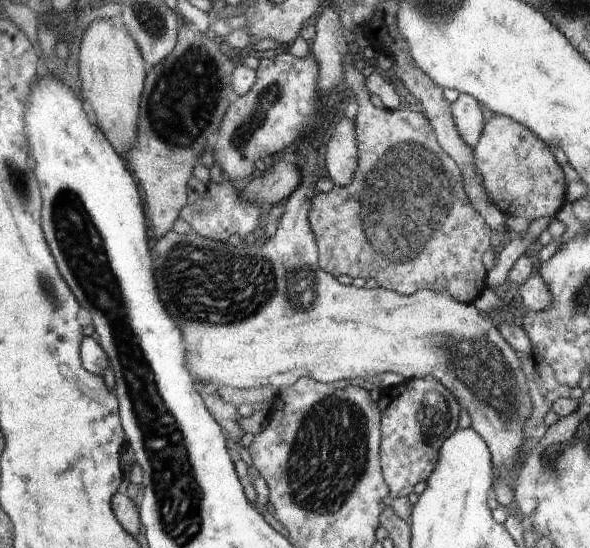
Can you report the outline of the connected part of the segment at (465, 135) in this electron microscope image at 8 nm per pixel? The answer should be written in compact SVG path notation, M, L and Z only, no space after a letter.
M460 94L457 100L451 103L451 114L461 140L471 148L475 148L485 128L479 102L471 95Z

